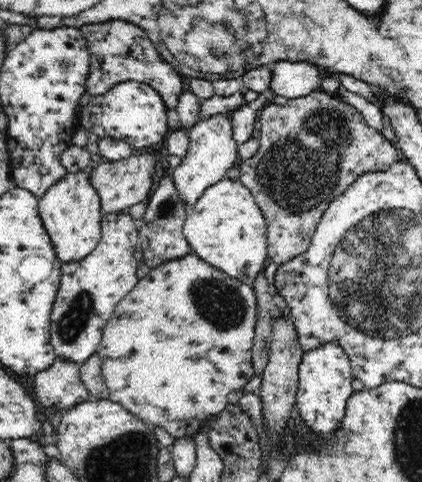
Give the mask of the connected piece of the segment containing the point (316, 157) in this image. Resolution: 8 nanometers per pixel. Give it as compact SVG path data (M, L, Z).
M320 89L291 99L286 105L267 105L260 111L257 123L260 130L258 151L246 160L239 160L237 166L240 180L265 214L268 261L277 266L305 254L331 201L354 183L361 173L386 169L392 162L402 159L393 142L368 125L354 106L344 103L335 93Z

